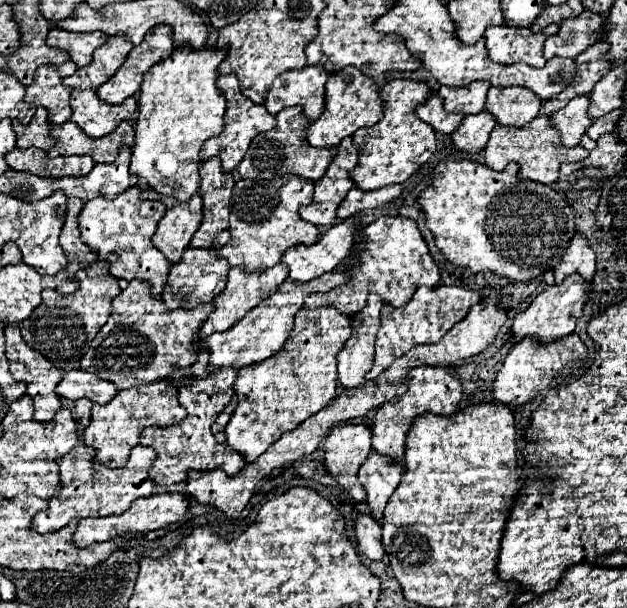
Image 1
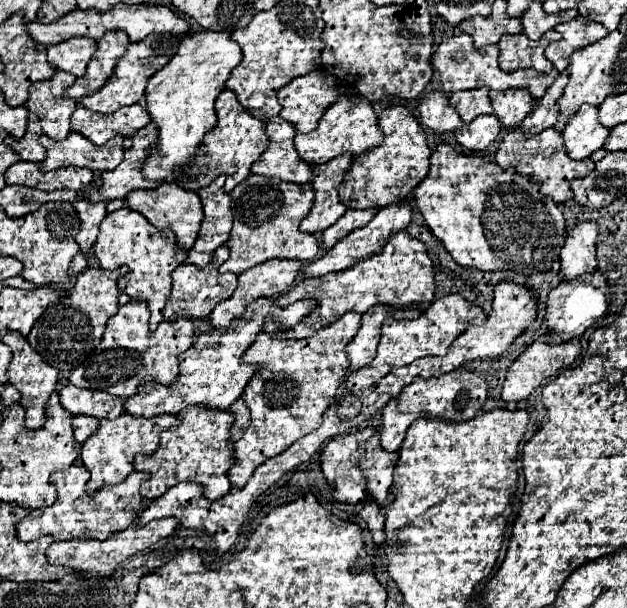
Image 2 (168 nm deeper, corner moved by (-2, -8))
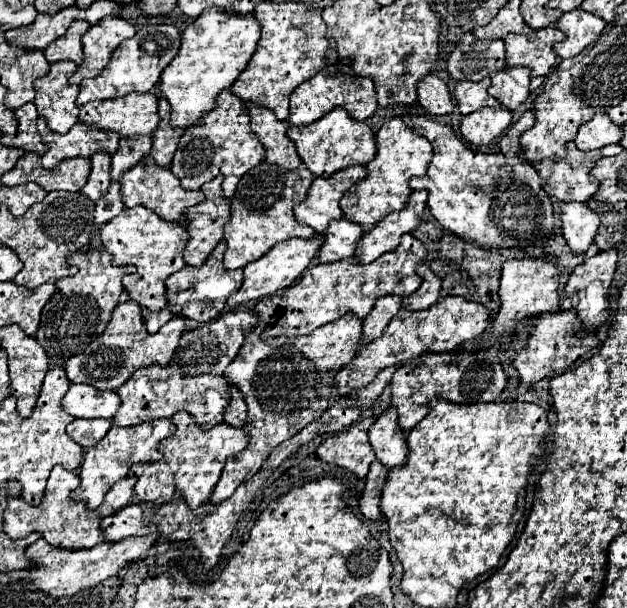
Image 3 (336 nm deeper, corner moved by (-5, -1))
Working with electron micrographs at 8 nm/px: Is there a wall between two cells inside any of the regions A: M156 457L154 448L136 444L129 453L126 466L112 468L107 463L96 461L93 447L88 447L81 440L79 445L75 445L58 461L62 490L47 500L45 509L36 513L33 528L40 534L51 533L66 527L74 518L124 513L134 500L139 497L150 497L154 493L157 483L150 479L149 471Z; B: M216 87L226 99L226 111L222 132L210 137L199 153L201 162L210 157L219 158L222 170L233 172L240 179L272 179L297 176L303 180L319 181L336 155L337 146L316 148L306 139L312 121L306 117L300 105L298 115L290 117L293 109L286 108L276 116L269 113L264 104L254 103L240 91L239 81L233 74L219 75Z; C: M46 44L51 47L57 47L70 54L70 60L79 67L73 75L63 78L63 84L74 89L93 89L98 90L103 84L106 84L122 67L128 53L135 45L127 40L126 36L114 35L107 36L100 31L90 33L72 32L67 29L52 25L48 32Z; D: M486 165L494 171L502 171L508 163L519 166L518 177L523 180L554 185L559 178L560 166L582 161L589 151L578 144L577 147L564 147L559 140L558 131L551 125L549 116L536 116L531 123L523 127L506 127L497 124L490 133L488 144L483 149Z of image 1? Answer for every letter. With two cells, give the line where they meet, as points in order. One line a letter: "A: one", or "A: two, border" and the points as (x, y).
A: one
B: two, border (275, 116), (276, 124), (272, 128), (260, 132), (249, 143), (234, 172)
C: two, border (108, 36), (92, 54), (92, 60), (79, 68)
D: one

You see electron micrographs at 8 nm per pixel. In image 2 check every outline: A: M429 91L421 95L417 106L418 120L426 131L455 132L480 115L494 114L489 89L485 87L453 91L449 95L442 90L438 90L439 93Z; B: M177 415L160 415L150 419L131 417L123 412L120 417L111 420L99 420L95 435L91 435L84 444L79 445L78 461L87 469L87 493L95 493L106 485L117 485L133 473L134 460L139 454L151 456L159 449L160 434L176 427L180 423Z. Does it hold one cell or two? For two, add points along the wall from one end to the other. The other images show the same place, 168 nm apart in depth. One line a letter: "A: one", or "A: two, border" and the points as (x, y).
A: two, border (448, 95), (449, 104), (464, 124)
B: one

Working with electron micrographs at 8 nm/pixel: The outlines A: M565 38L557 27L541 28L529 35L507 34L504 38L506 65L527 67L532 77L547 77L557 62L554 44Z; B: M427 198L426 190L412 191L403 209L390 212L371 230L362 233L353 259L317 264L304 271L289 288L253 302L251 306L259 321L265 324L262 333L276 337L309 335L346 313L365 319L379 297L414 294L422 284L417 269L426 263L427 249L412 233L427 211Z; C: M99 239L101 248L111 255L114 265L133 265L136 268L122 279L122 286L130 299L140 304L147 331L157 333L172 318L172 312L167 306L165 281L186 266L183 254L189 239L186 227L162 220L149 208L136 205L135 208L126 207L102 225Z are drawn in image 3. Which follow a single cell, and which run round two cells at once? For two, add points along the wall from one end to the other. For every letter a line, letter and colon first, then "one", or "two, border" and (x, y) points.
A: one
B: two, border (411, 233), (407, 232), (393, 249), (382, 253), (369, 263), (356, 262), (352, 259)
C: one

